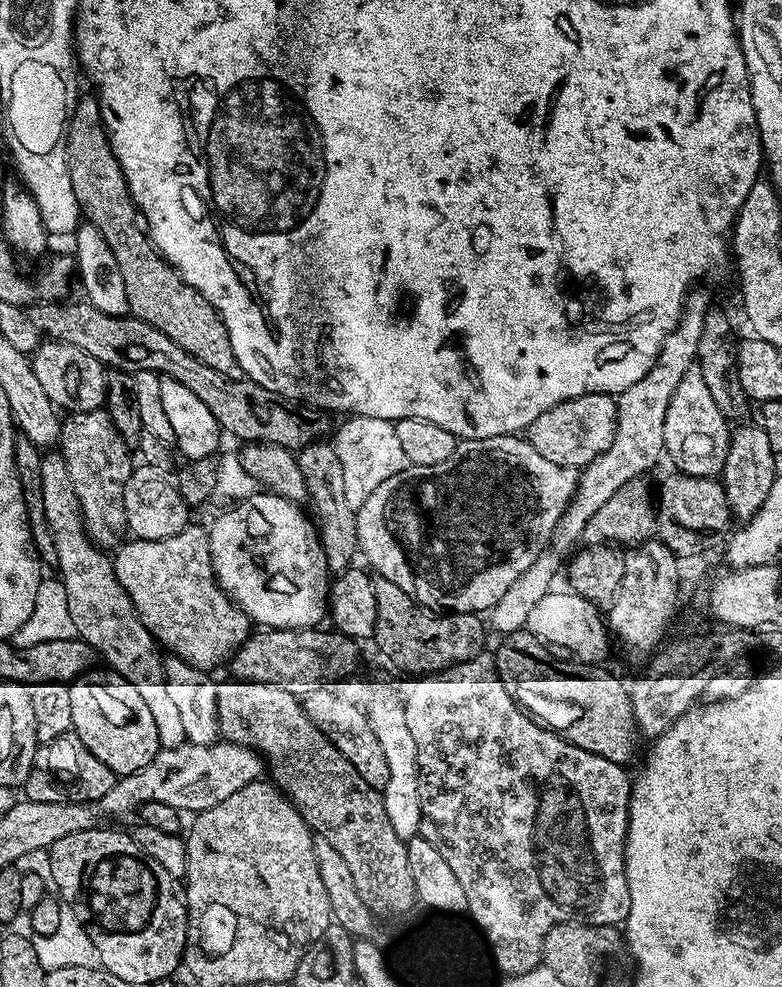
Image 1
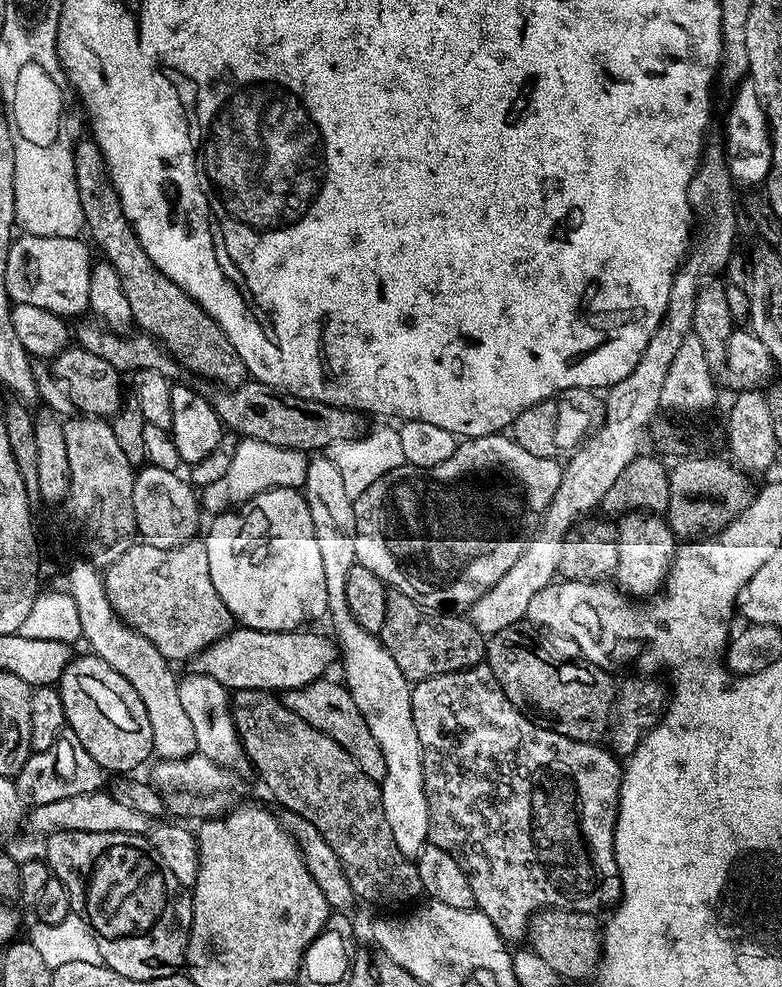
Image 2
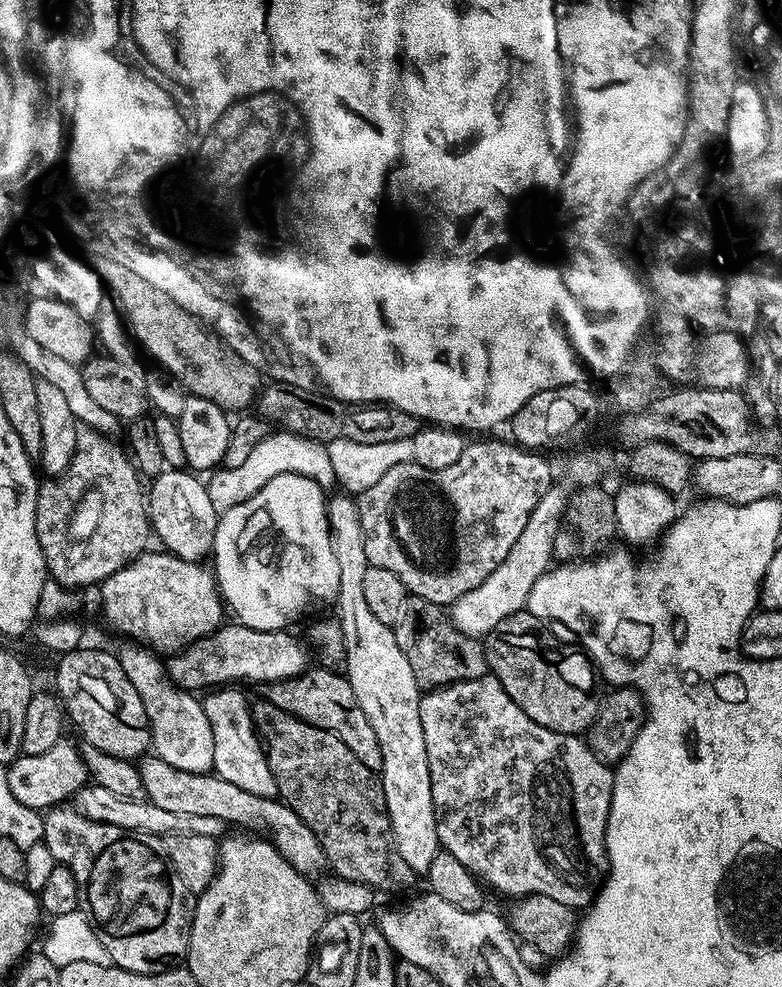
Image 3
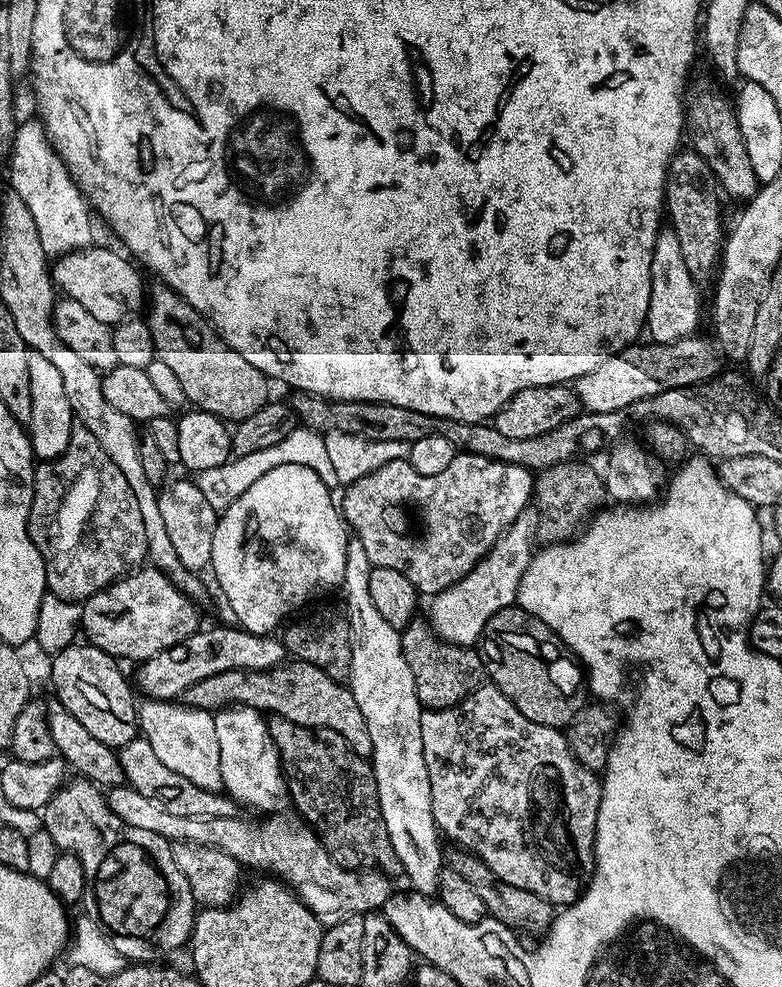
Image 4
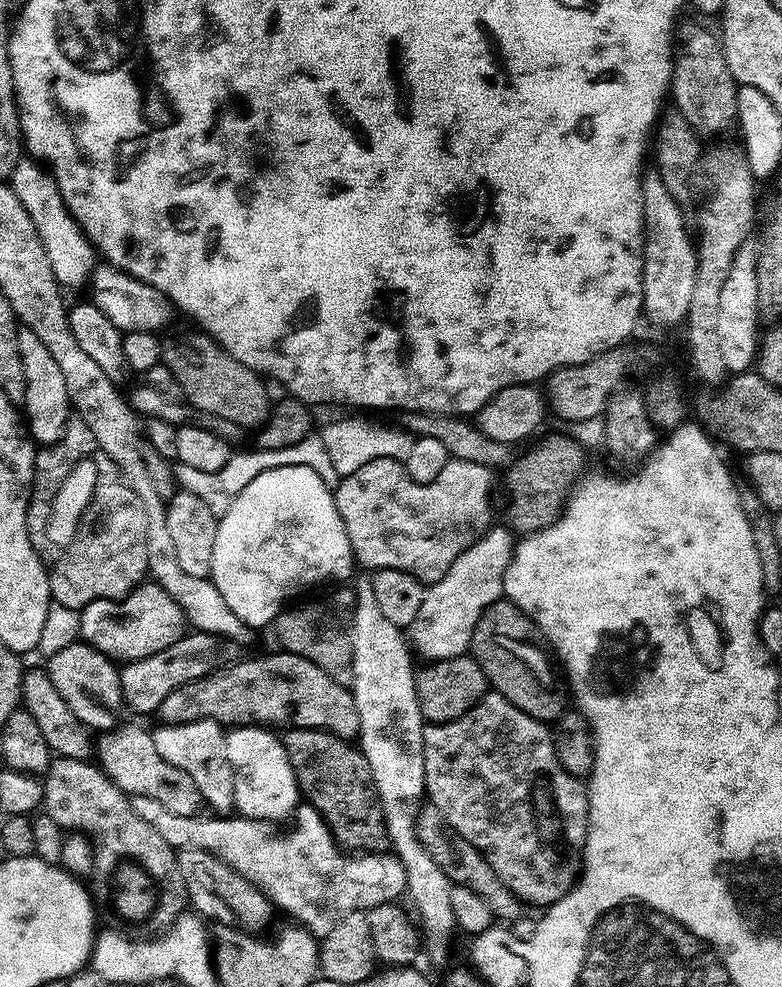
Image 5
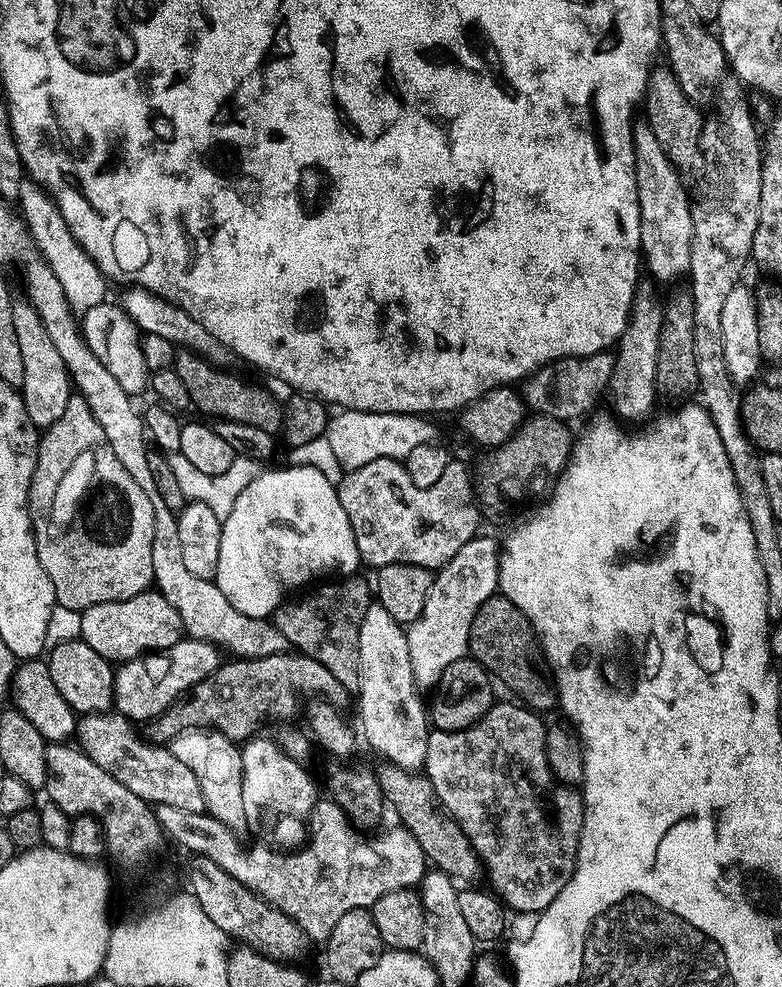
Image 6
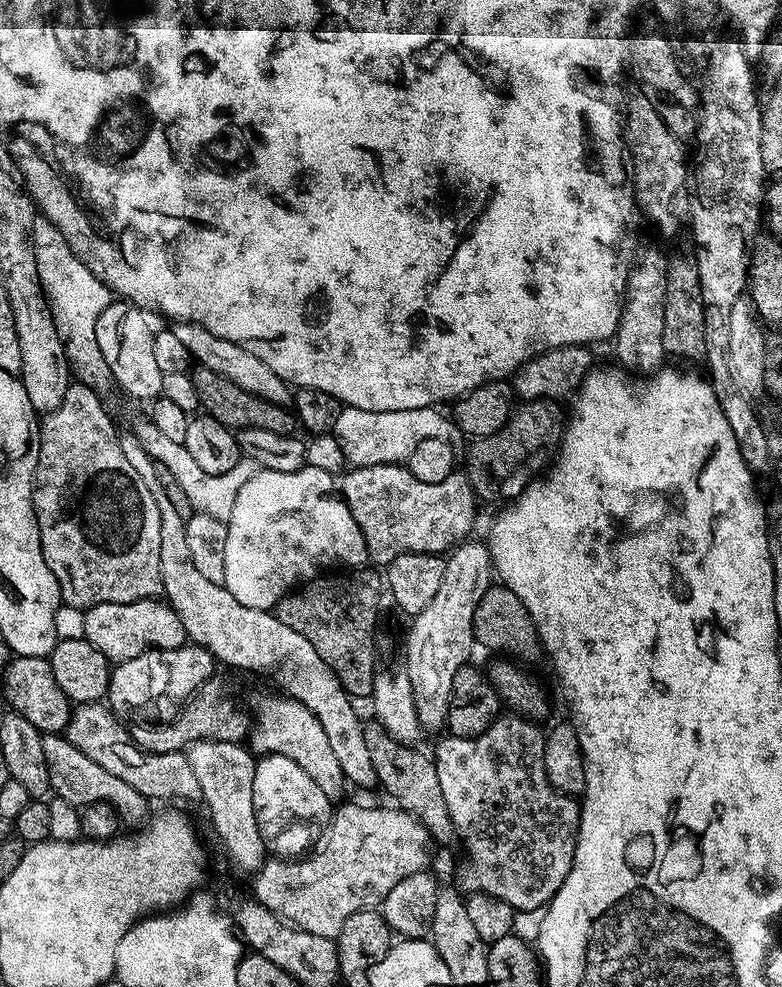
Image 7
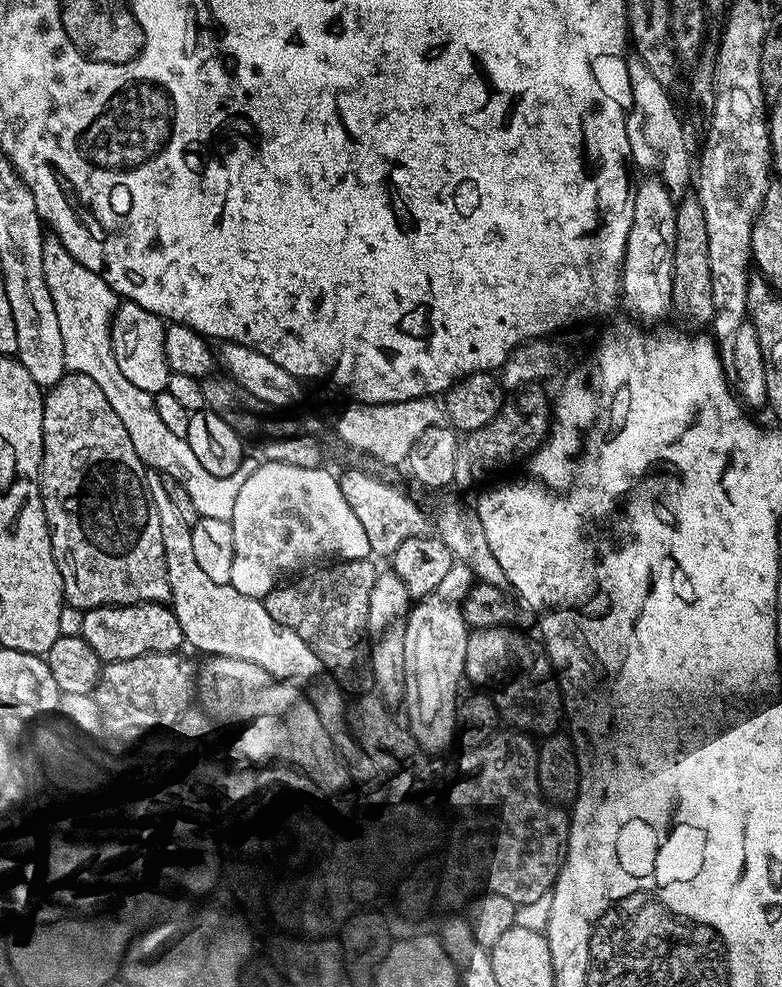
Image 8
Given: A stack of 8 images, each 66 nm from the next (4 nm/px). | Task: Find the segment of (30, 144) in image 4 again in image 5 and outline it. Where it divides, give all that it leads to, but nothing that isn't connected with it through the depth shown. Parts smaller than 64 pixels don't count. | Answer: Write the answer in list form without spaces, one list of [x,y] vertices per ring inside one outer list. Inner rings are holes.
[[[24,158],[13,171],[10,185],[16,192],[17,198],[21,200],[22,206],[34,220],[38,237],[45,247],[46,256],[49,258],[49,264],[53,268],[54,278],[58,284],[61,286],[87,285],[93,269],[98,264],[98,253],[92,247],[92,241],[88,239],[88,235],[80,228],[79,222],[72,217],[72,211],[66,206],[55,180],[35,159]]]

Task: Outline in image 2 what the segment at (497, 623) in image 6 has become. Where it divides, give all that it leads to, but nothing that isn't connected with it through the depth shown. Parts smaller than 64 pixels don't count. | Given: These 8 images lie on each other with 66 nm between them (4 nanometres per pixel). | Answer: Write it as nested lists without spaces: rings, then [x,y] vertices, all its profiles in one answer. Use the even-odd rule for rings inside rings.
[[[528,620],[512,623],[506,629],[496,632],[495,635],[487,639],[485,645],[485,663],[488,663],[490,666],[491,673],[496,677],[499,686],[502,687],[504,694],[506,694],[506,698],[508,698],[517,709],[523,712],[529,712],[533,717],[547,723],[553,732],[562,733],[571,740],[582,741],[584,743],[595,743],[596,741],[599,741],[599,736],[601,739],[601,736],[607,731],[608,721],[611,719],[612,706],[615,703],[617,685],[615,679],[612,680],[611,678],[613,675],[607,669],[597,668],[595,666],[592,667],[584,662],[579,662],[580,664],[574,662],[554,664],[547,650],[539,644],[536,632],[538,633],[537,627]]]

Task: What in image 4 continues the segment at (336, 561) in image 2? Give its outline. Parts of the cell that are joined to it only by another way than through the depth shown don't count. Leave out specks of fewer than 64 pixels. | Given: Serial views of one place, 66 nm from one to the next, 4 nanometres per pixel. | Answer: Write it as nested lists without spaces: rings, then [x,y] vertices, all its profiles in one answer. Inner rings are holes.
[[[355,536],[349,537],[342,585],[345,600],[343,611],[346,613],[346,628],[350,633],[352,650],[347,683],[354,694],[354,702],[358,702],[358,710],[362,710],[362,718],[366,718],[366,726],[370,730],[372,743],[370,763],[378,786],[380,809],[382,818],[386,822],[386,834],[390,838],[390,846],[394,846],[394,854],[398,854],[403,875],[408,875],[408,880],[412,883],[409,884],[411,891],[435,897],[440,885],[440,874],[446,864],[446,856],[444,852],[440,853],[442,833],[436,827],[432,813],[430,774],[426,770],[426,758],[422,750],[422,726],[420,725],[422,705],[414,690],[414,674],[410,674],[410,665],[406,663],[406,658],[402,654],[401,629],[390,626],[390,622],[386,622],[386,618],[382,618],[382,614],[374,610],[374,602],[370,598],[373,567],[366,557],[362,542]]]

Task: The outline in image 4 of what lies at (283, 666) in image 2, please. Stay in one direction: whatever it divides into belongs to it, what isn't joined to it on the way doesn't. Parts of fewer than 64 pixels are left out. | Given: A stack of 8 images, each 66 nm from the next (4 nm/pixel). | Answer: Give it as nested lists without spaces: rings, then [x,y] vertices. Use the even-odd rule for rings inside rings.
[[[238,626],[231,627],[199,629],[184,640],[183,644],[175,644],[174,647],[159,652],[154,658],[143,661],[137,667],[139,670],[136,678],[134,677],[137,689],[140,692],[142,690],[143,695],[149,699],[173,701],[181,697],[182,692],[192,684],[222,671],[252,669],[257,672],[283,663],[286,649],[281,639],[270,634],[258,636]]]

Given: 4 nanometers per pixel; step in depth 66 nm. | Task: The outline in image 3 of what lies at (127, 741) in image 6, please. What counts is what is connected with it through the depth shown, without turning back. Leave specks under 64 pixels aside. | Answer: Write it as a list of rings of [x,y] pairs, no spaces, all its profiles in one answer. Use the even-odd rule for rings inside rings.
[[[152,754],[139,759],[137,770],[147,801],[158,808],[174,814],[212,816],[230,826],[244,826],[246,828],[243,829],[250,832],[259,831],[260,827],[267,831],[267,835],[276,838],[279,853],[304,877],[311,880],[319,879],[323,875],[322,870],[327,869],[325,852],[314,832],[298,818],[298,814],[284,805],[283,801],[275,797],[266,798],[250,794],[215,774],[194,774],[174,769]]]

